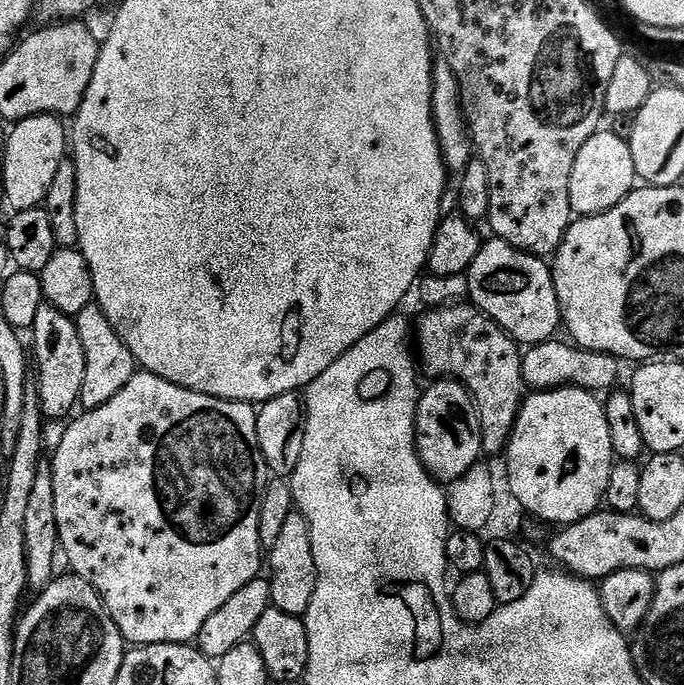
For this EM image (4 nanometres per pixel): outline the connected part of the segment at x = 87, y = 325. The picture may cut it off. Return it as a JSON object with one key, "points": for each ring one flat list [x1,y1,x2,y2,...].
{"points":[[93,302,82,310,75,318,78,326,78,339,82,342,82,350,86,350,86,378,82,378,82,394,80,395,79,407,84,410,91,410,110,402,130,378,138,371,138,365,134,354,118,338,114,326,110,326,110,318,101,310,99,304]]}

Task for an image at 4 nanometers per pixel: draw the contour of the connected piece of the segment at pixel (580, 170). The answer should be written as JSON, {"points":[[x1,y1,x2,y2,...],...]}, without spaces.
{"points":[[598,130,578,150,574,171,570,174,570,206,577,217,597,216,622,202,634,191,638,177,634,170,634,154,627,139,609,130]]}

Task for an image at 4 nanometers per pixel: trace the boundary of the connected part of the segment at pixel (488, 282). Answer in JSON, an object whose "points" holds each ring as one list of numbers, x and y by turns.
{"points":[[495,238,481,243,478,258,466,273,471,303,491,318,517,344,545,344,561,331,558,294,554,290,552,269,539,256,510,246]]}

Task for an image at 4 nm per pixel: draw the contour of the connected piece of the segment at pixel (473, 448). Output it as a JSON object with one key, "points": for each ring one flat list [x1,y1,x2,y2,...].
{"points":[[451,378,437,379,429,388,427,385,423,389,420,405,416,407,416,449,424,469,441,485,449,486,478,464,483,447,480,421,476,419,476,407,466,386]]}

